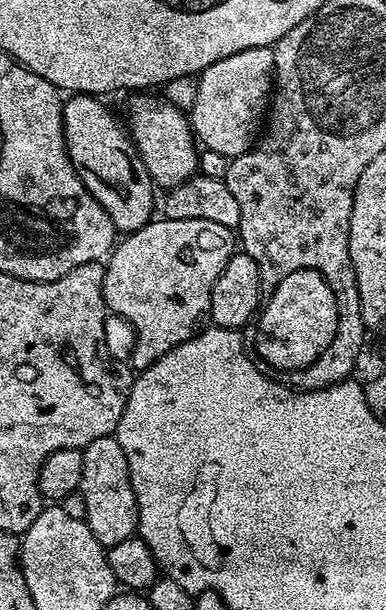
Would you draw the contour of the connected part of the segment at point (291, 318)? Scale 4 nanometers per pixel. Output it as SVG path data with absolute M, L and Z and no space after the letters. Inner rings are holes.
M313 268L296 270L280 280L274 291L269 293L263 308L258 314L254 326L254 329L256 328L254 346L257 352L255 352L255 355L258 358L260 356L265 361L262 362L269 369L272 367L280 370L282 374L304 369L306 366L313 364L329 348L329 344L333 341L334 334L337 332L337 324L337 298L325 281L324 276Z

